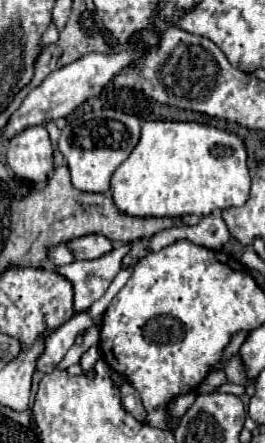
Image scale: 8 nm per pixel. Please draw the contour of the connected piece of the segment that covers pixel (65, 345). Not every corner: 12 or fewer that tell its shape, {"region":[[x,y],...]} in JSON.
{"region":[[87,313],[75,315],[45,343],[37,369],[57,369],[77,335],[91,327]]}

